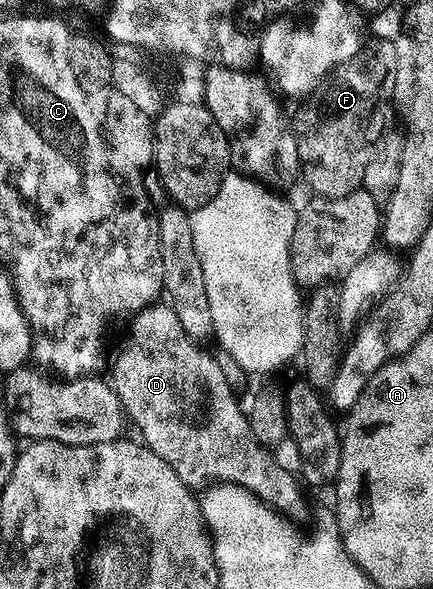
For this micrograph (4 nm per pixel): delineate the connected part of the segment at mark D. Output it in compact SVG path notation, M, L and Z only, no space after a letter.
M158 301L152 307L136 312L131 322L133 328L129 331L130 339L118 353L113 368L112 363L108 368L110 371L107 379L124 414L141 430L140 442L150 447L159 457L163 457L163 461L167 461L167 465L171 465L171 469L175 469L175 473L179 473L181 480L189 487L201 489L214 481L236 483L237 486L253 492L262 503L282 513L290 516L299 514L305 503L301 500L295 475L284 472L273 461L270 452L254 441L246 412L243 407L241 411L236 397L233 396L233 384L227 381L218 360L212 359L207 352L200 351L197 348L200 346L194 339L187 337L187 333L179 325L179 317L168 302Z

